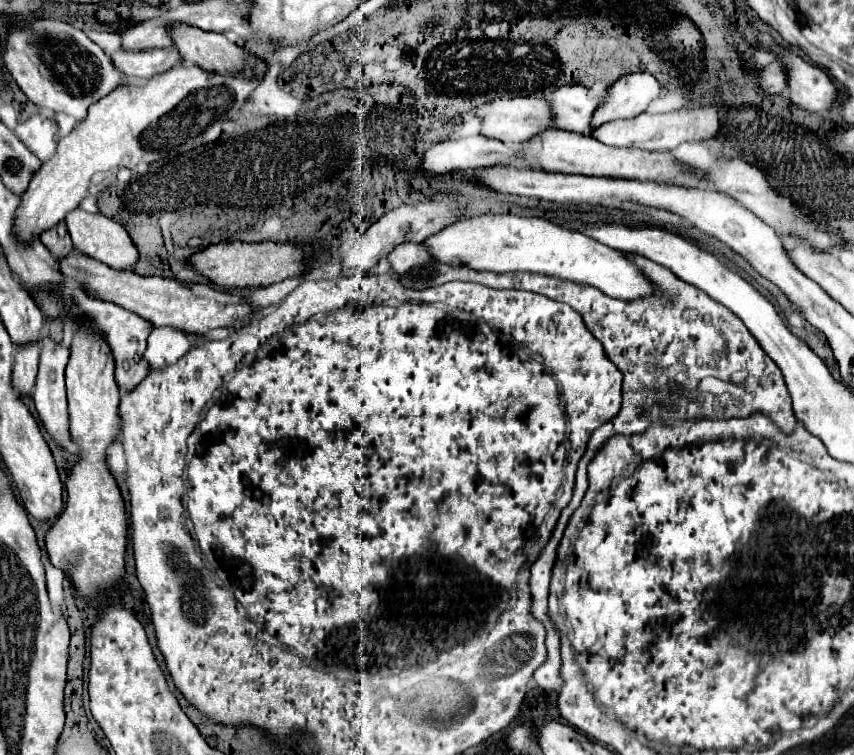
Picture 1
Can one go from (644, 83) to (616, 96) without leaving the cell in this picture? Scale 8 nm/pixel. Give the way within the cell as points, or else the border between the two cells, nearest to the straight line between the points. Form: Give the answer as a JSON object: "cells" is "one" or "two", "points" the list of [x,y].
{"cells":"one","points":[[630,93]]}

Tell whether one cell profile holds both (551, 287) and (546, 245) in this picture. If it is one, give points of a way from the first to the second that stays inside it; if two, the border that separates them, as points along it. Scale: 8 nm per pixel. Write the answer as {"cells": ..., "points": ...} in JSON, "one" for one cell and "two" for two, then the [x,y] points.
{"cells":"two","points":[[469,268],[479,272],[494,272],[495,274],[513,272],[544,274],[545,276],[552,276],[567,282],[590,286],[611,298],[630,302]]}

